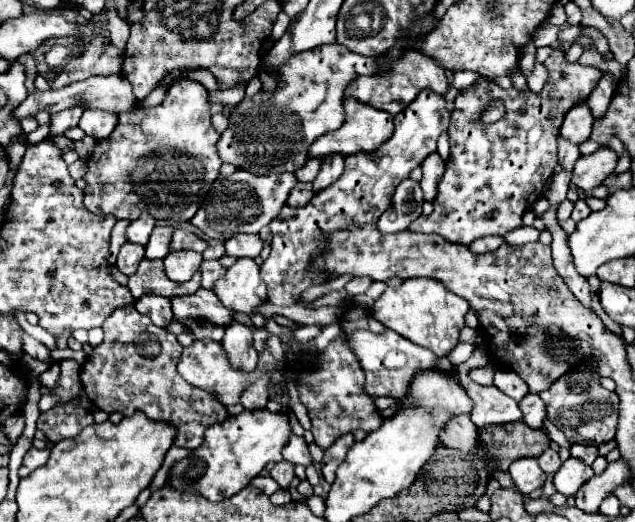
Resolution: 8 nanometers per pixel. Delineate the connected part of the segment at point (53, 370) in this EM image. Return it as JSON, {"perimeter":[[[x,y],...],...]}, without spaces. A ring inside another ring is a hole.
{"perimeter":[[[53,364],[47,372],[43,372],[41,376],[39,376],[39,384],[43,384],[47,390],[55,390],[55,386],[57,386],[57,380],[59,380],[59,374],[61,374],[61,368],[59,368],[59,364]]]}

